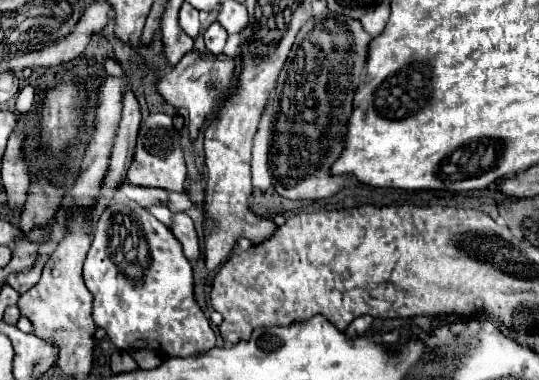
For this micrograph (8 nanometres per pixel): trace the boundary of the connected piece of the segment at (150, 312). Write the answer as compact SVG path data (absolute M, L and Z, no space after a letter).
M112 203L96 223L96 237L84 261L84 281L94 295L92 319L124 351L152 349L166 357L188 357L216 347L216 333L194 297L194 273L174 233L136 203Z

